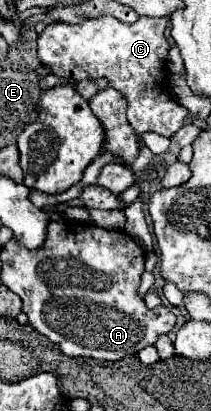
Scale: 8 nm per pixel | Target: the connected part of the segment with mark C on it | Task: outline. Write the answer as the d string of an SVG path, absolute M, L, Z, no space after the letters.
M115 17L87 19L83 23L49 23L43 33L37 35L39 61L51 69L57 77L75 81L83 79L109 79L109 85L127 97L127 121L141 137L147 131L163 137L173 137L187 121L187 111L169 95L169 77L165 73L165 61L169 43L163 35L169 17L151 19L139 17L133 25L121 23Z

